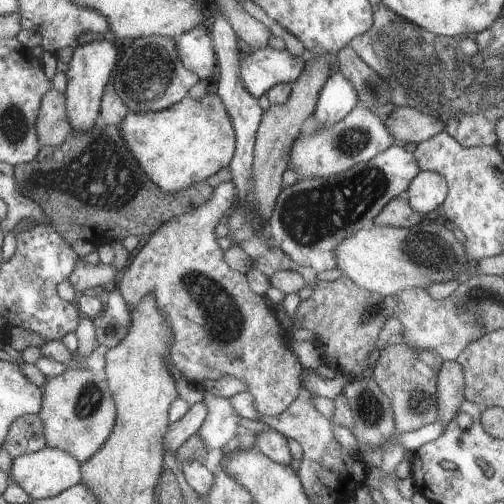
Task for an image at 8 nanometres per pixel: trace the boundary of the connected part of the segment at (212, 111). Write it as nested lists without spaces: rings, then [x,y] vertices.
[[[213,88],[204,98],[193,99],[186,96],[179,103],[161,111],[130,112],[118,127],[122,131],[124,142],[127,143],[127,149],[139,162],[144,174],[165,193],[174,194],[196,183],[204,182],[206,178],[228,167],[235,156],[234,123],[227,107],[223,105],[223,99],[213,91]]]

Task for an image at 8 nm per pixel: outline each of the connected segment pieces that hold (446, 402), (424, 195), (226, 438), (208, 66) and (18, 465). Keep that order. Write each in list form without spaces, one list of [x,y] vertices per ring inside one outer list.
[[[443,361],[438,368],[439,422],[446,428],[460,412],[466,397],[466,374],[456,361]]]
[[[420,171],[406,190],[405,197],[412,210],[430,214],[449,196],[449,184],[444,175],[434,171]]]
[[[205,391],[202,401],[207,404],[209,409],[207,412],[207,420],[204,421],[203,426],[199,430],[200,436],[209,451],[214,450],[214,452],[218,454],[218,452],[220,452],[220,450],[224,450],[227,445],[231,445],[236,436],[238,436],[238,426],[240,426],[240,419],[242,416],[235,411],[230,397],[228,396],[216,397],[214,394]]]
[[[204,23],[196,28],[183,32],[176,38],[177,51],[181,61],[188,70],[199,75],[200,81],[206,81],[216,72],[216,50],[212,48],[212,41],[206,34]]]
[[[46,446],[42,450],[16,457],[10,472],[11,478],[34,501],[52,498],[80,483],[80,464],[76,459],[67,451]]]

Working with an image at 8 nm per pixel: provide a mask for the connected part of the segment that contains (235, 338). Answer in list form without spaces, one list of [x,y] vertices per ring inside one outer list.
[[[232,181],[222,183],[215,187],[210,201],[190,213],[166,221],[122,271],[115,287],[119,289],[125,303],[132,307],[141,302],[145,292],[156,296],[158,308],[173,334],[169,357],[182,374],[200,386],[206,378],[219,386],[224,385],[230,374],[248,384],[248,391],[252,393],[259,415],[271,417],[284,412],[299,398],[302,366],[294,352],[290,352],[288,334],[284,332],[282,323],[276,320],[274,312],[268,308],[265,296],[258,296],[248,288],[246,276],[229,266],[224,258],[225,250],[218,245],[215,229],[223,214],[238,200],[236,191]]]

